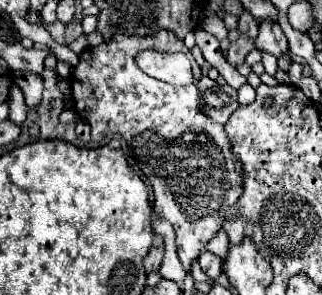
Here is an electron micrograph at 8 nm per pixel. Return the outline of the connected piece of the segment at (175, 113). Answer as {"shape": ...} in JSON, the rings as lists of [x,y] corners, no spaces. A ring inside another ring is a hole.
{"shape":[[[161,30],[153,36],[115,34],[111,40],[95,48],[87,48],[85,52],[79,54],[79,64],[73,68],[71,74],[71,98],[75,100],[73,108],[79,114],[79,118],[91,126],[91,140],[95,144],[103,144],[113,134],[121,134],[127,140],[141,172],[153,186],[155,192],[153,212],[159,218],[173,224],[177,234],[175,242],[179,260],[185,266],[185,270],[189,270],[191,260],[203,252],[205,242],[211,240],[223,226],[227,208],[239,200],[239,194],[243,190],[243,164],[233,154],[231,140],[227,138],[223,126],[219,126],[199,110],[199,92],[193,84],[175,88],[165,82],[153,80],[145,72],[141,72],[141,68],[135,64],[135,56],[145,48],[189,54],[189,48],[183,44],[183,40],[179,40],[175,34],[167,30]]]}

